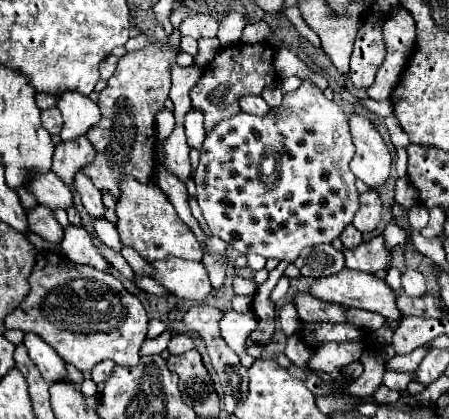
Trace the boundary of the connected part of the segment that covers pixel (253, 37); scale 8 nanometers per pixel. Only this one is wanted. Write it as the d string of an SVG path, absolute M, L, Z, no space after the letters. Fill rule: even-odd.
M255 22L255 24L249 24L245 30L243 30L243 36L241 36L241 42L267 42L271 40L271 28L269 24L265 22Z

